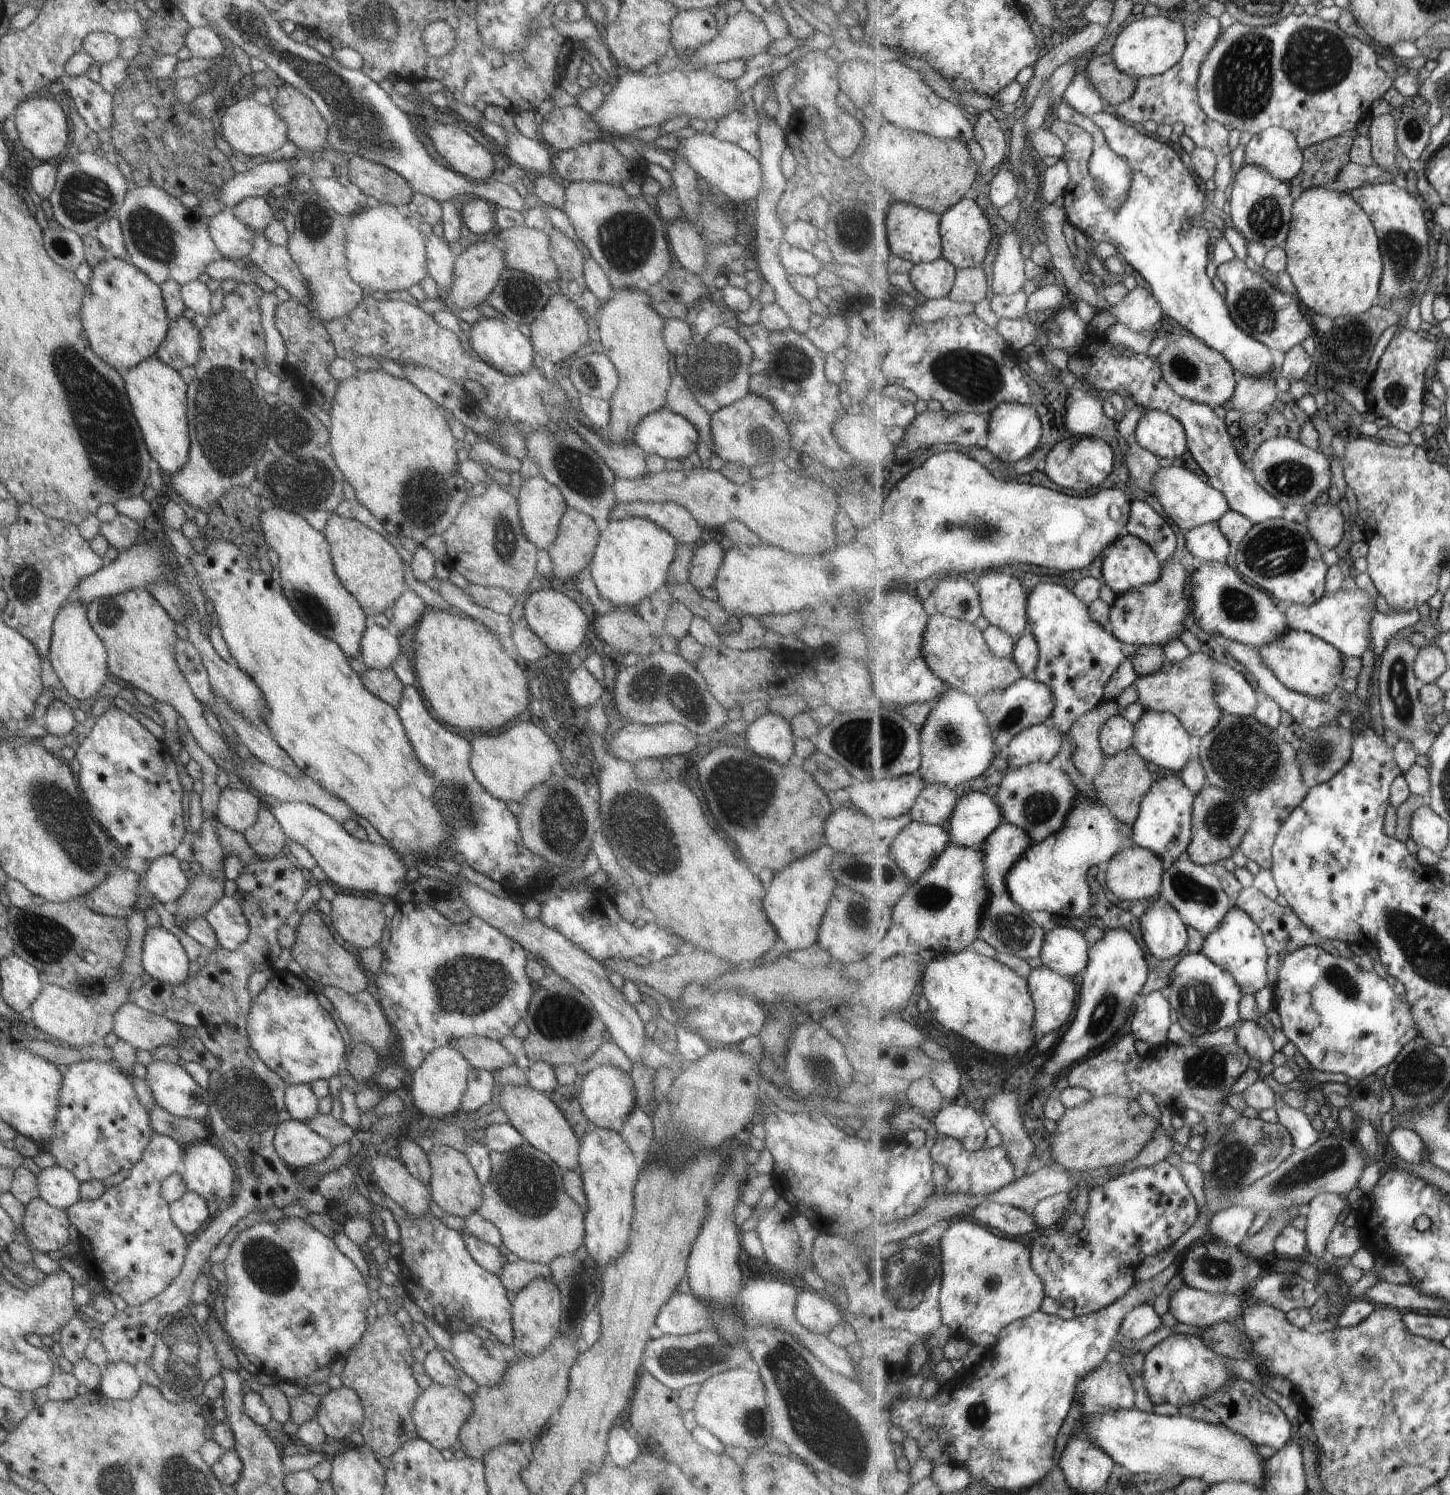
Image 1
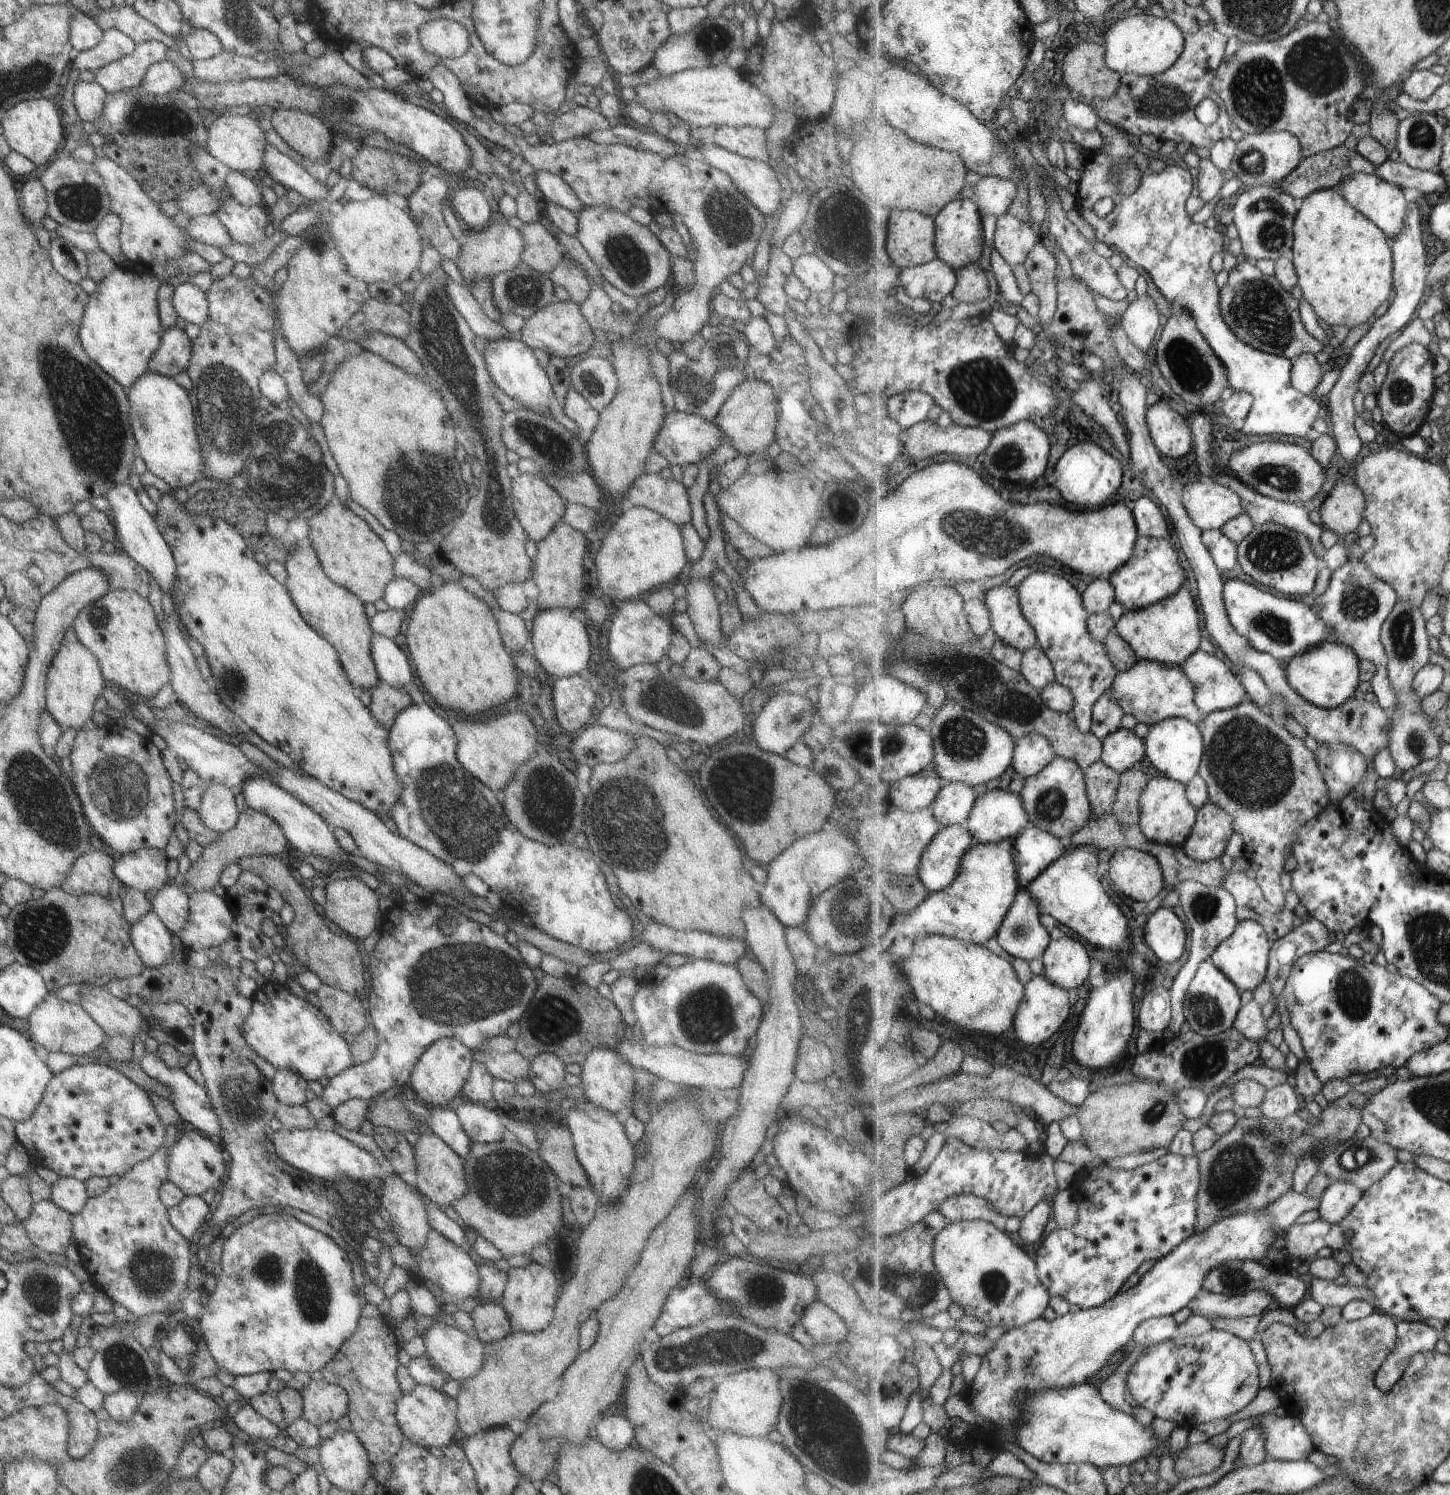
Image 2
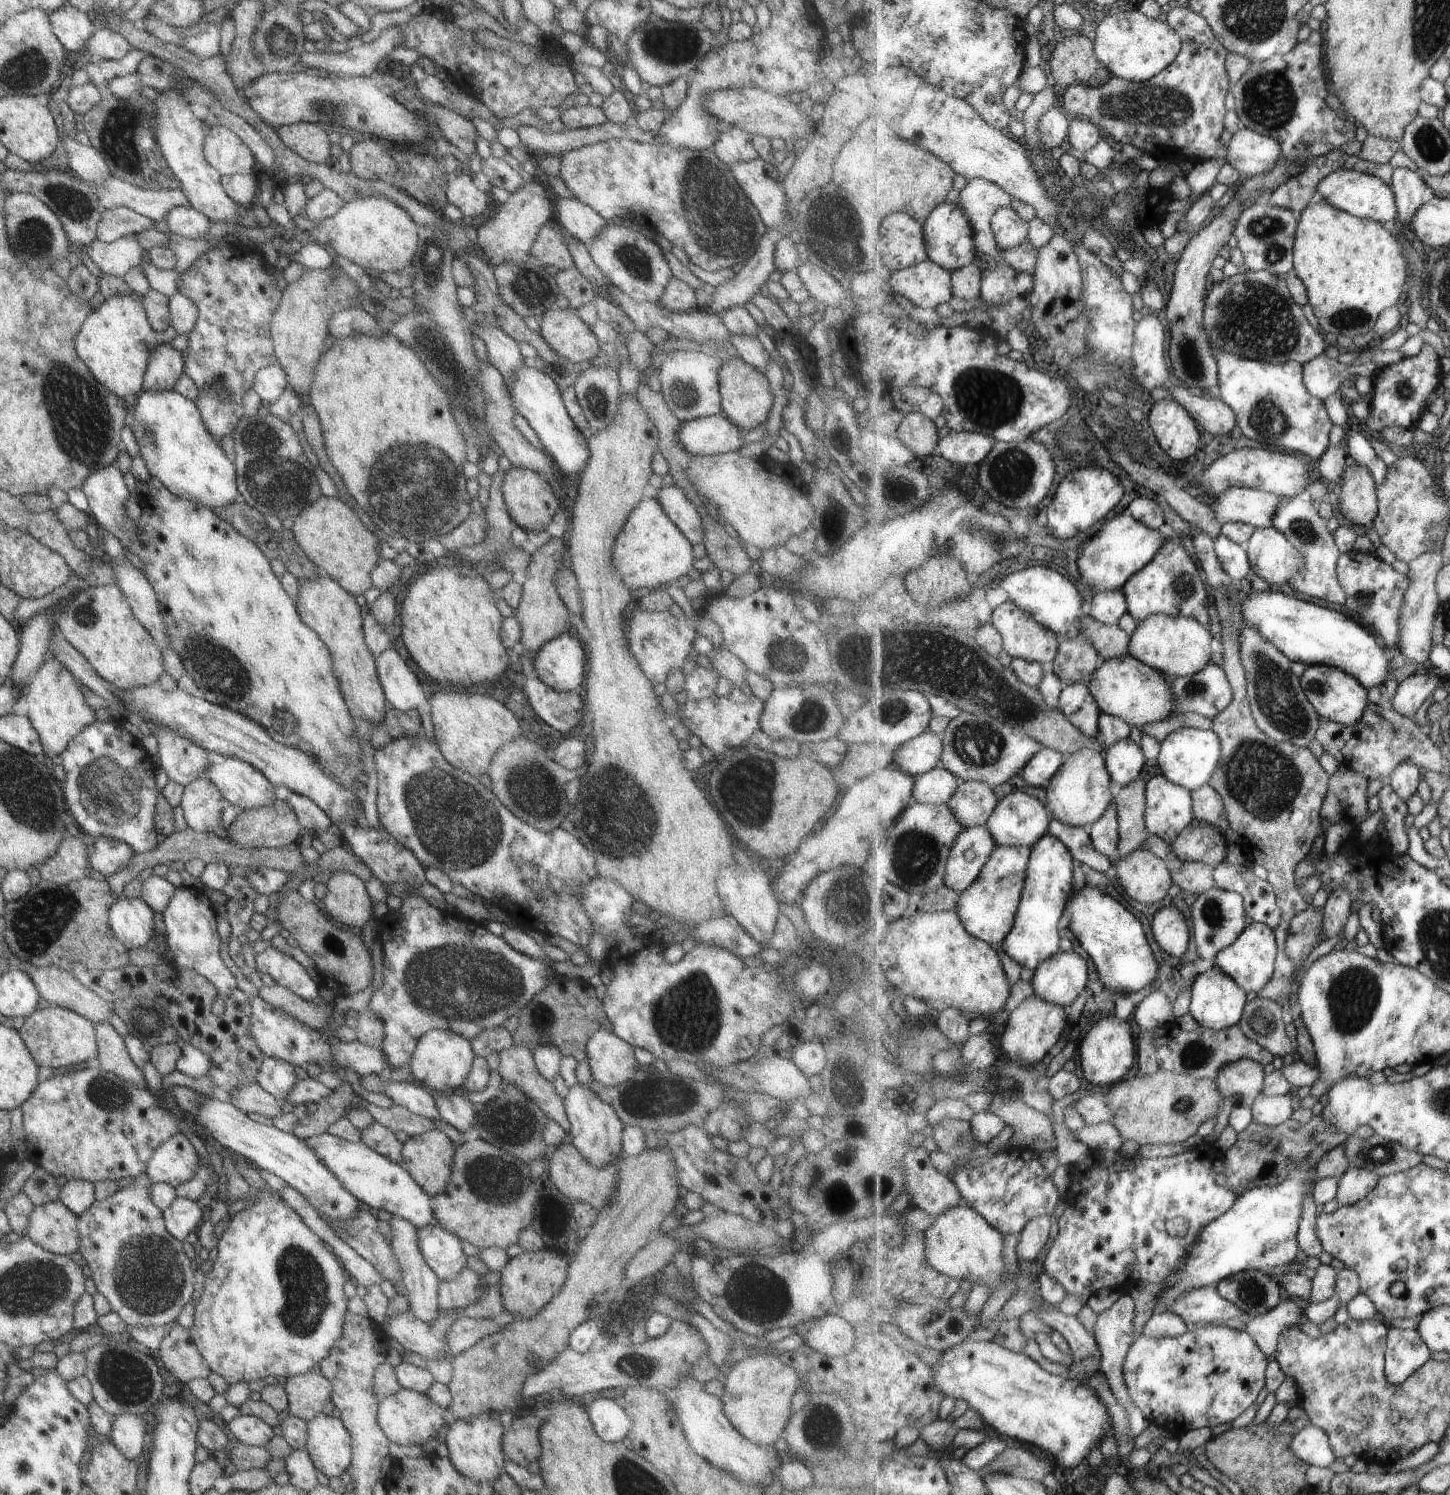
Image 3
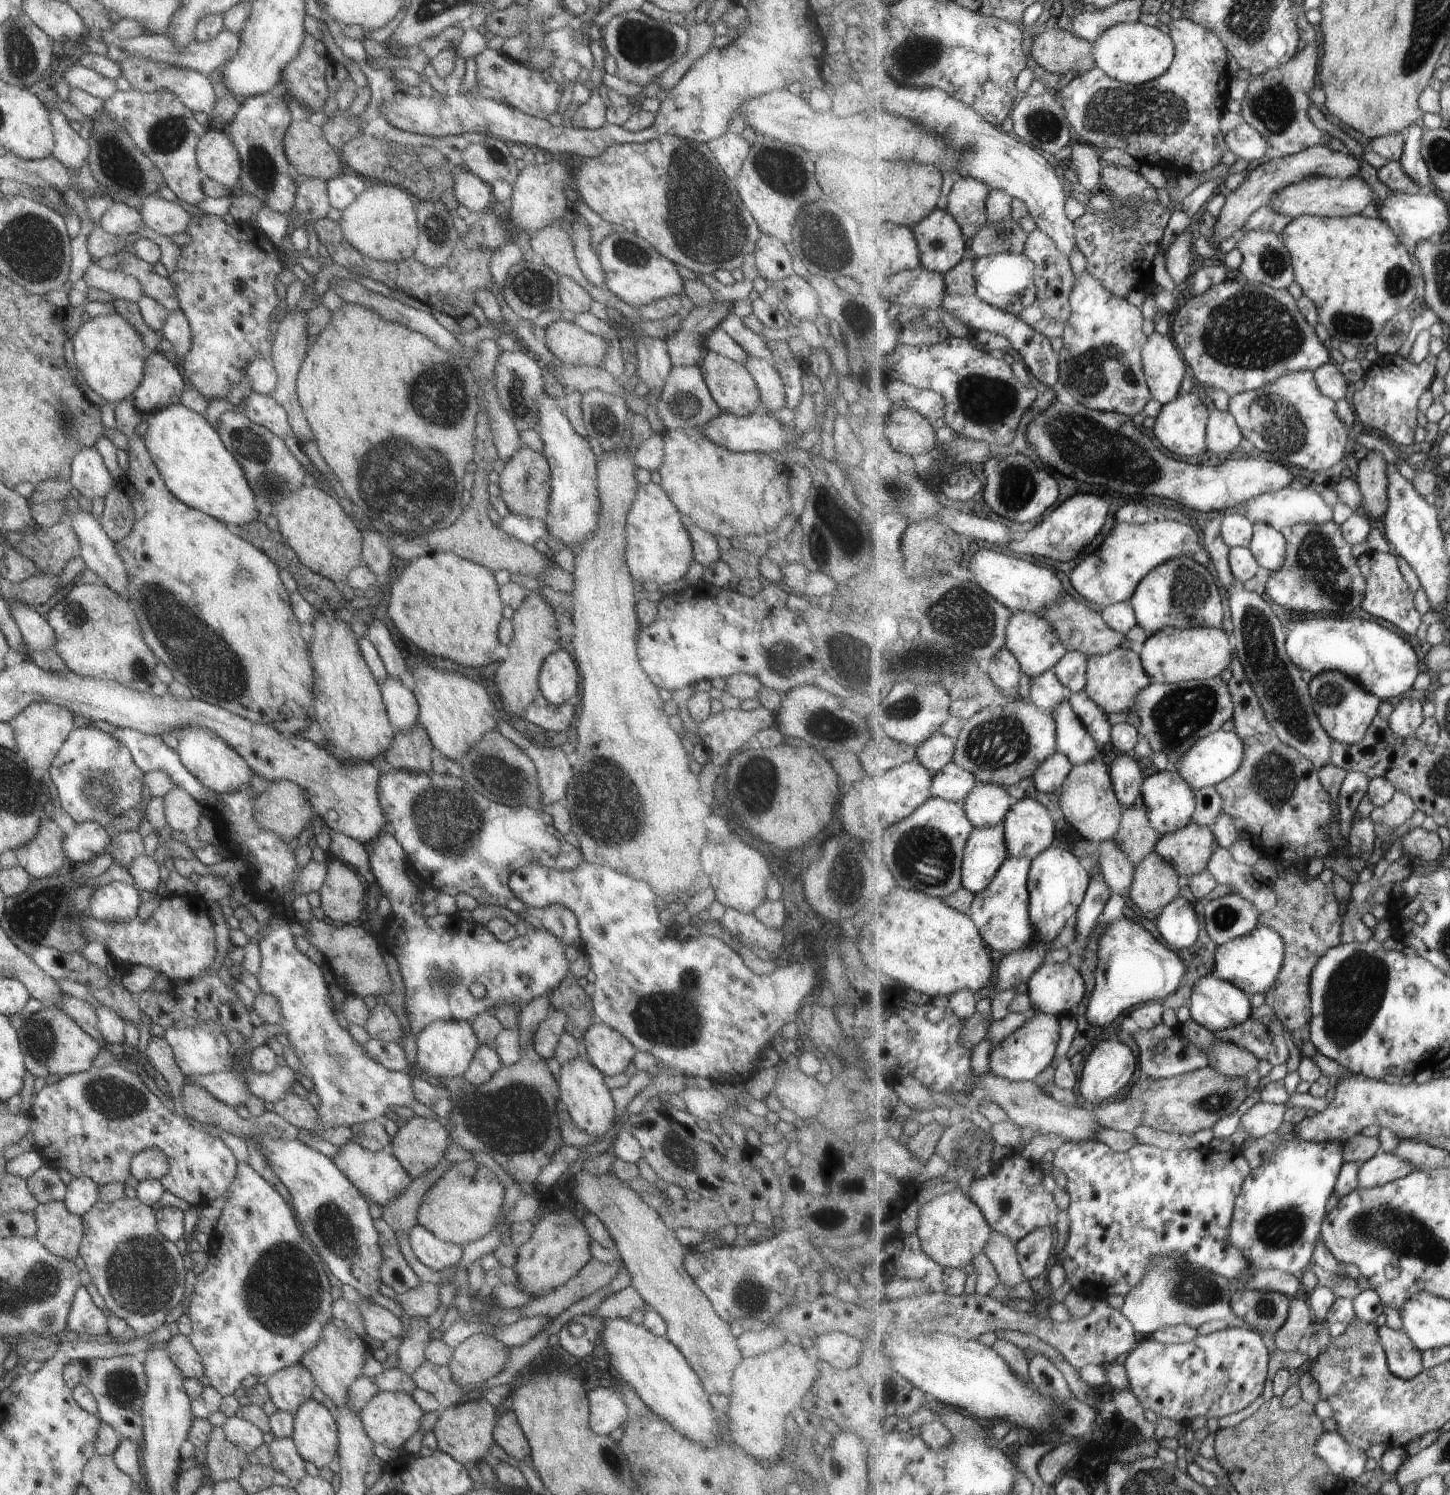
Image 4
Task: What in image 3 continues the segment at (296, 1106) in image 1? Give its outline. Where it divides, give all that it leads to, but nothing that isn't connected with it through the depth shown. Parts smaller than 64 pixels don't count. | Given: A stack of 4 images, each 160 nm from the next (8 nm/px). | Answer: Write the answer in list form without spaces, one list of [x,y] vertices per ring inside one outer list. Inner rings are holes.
[[[263,1056],[255,1074],[256,1084],[275,1099],[285,1098],[291,1084],[295,1084],[295,1072],[287,1062],[279,1058]]]

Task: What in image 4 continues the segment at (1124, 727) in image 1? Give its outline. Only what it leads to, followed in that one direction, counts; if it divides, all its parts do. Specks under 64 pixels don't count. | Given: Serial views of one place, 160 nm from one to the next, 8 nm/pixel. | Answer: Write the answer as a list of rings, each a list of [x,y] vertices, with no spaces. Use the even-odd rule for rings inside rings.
[[[1119,754],[1108,759],[1108,763],[1113,789],[1124,808],[1133,808],[1142,802],[1145,776],[1135,754]]]

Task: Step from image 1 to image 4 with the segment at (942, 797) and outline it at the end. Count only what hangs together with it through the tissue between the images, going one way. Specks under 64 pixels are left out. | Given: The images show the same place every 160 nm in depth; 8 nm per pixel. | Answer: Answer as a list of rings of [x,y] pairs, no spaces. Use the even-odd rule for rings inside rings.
[[[983,783],[969,794],[963,806],[973,826],[983,829],[1003,825],[1017,804],[1007,787]]]

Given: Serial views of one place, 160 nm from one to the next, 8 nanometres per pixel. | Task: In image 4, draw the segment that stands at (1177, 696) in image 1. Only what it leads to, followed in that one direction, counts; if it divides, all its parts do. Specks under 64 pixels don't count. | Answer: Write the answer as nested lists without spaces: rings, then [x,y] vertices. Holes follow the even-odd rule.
[[[1128,646],[1117,648],[1107,655],[1087,655],[1087,678],[1087,695],[1108,714],[1130,713],[1133,706],[1137,705],[1137,696],[1141,690],[1157,682],[1145,672],[1139,649]]]

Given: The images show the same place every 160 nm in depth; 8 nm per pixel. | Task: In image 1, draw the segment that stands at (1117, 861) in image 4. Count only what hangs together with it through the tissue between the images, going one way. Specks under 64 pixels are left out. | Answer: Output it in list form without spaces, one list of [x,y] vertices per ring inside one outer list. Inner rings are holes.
[[[1101,700],[1095,709],[1087,711],[1068,736],[1074,746],[1073,760],[1077,770],[1093,780],[1102,773],[1106,754],[1100,743],[1100,732],[1108,718],[1120,714],[1116,700]]]

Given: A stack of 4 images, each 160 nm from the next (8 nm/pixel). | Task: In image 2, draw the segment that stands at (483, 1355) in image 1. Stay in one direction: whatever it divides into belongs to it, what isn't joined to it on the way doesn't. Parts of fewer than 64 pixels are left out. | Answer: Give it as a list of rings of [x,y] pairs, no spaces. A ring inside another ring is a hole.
[[[434,1323],[419,1334],[423,1343],[423,1356],[437,1366],[449,1379],[469,1378],[481,1370],[483,1362],[483,1343],[477,1337],[466,1335],[461,1329],[452,1328],[445,1324]]]

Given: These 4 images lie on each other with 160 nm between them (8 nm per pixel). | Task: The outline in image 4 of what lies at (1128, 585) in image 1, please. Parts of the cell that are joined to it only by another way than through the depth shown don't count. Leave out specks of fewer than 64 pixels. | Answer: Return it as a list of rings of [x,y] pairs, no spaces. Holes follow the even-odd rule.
[[[1182,557],[1182,558],[1173,558],[1173,560],[1169,560],[1169,562],[1165,562],[1165,564],[1161,564],[1161,566],[1157,566],[1155,570],[1143,582],[1141,582],[1139,588],[1137,588],[1137,594],[1133,594],[1133,598],[1130,600],[1131,606],[1133,606],[1133,610],[1135,612],[1137,623],[1141,628],[1145,628],[1147,632],[1149,632],[1149,636],[1155,636],[1155,634],[1161,634],[1161,630],[1170,630],[1170,629],[1185,629],[1185,628],[1195,628],[1195,627],[1205,627],[1205,622],[1203,620],[1221,620],[1223,622],[1223,618],[1225,618],[1225,608],[1223,608],[1223,598],[1221,598],[1221,594],[1219,592],[1224,592],[1224,590],[1219,590],[1219,581],[1215,580],[1215,576],[1213,576],[1214,570],[1212,567],[1204,566],[1199,562],[1196,562],[1195,559]]]

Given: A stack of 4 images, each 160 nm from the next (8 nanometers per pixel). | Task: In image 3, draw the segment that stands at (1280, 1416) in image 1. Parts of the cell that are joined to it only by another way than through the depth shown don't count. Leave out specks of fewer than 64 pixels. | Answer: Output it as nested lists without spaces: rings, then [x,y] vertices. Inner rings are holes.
[[[1312,1424],[1301,1427],[1301,1432],[1291,1442],[1291,1450],[1297,1454],[1297,1458],[1315,1467],[1329,1468],[1339,1458],[1335,1455],[1327,1432]]]

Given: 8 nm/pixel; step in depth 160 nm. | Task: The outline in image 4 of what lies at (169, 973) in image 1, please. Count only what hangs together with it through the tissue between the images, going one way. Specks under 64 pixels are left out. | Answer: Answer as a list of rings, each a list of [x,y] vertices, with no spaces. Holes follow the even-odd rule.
[[[109,882],[103,885],[93,886],[86,912],[105,922],[121,922],[136,916],[137,908],[141,904],[141,898],[133,886],[123,882]]]

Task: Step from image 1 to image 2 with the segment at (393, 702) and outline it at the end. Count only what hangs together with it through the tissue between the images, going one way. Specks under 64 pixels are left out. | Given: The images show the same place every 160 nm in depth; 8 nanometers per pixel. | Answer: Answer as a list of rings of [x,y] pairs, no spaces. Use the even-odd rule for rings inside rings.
[[[377,682],[377,686],[370,689],[371,702],[369,702],[368,710],[371,718],[384,728],[391,727],[395,716],[405,710],[407,706],[411,706],[411,698],[407,695],[404,688],[391,688],[383,682]]]

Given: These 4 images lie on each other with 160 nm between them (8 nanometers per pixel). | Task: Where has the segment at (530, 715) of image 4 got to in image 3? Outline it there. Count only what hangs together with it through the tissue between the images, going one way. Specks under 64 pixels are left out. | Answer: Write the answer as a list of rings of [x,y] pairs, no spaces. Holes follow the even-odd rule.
[[[537,678],[527,680],[521,690],[535,715],[553,730],[565,734],[581,720],[584,713],[583,702],[578,694],[549,690]]]

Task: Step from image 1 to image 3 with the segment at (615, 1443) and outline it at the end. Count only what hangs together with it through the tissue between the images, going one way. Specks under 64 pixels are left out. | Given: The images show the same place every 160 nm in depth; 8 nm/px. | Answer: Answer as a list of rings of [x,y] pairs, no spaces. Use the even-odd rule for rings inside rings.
[[[600,1393],[591,1404],[582,1406],[595,1435],[603,1441],[625,1441],[631,1422],[627,1414],[611,1398],[612,1393]]]

